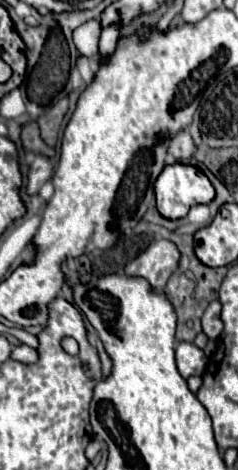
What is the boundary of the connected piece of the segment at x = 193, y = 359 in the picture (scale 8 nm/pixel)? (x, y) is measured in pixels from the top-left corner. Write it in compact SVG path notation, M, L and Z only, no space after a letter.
M179 342L175 348L175 358L177 358L177 368L183 378L189 376L201 376L207 366L207 356L201 348L197 348L193 342Z

